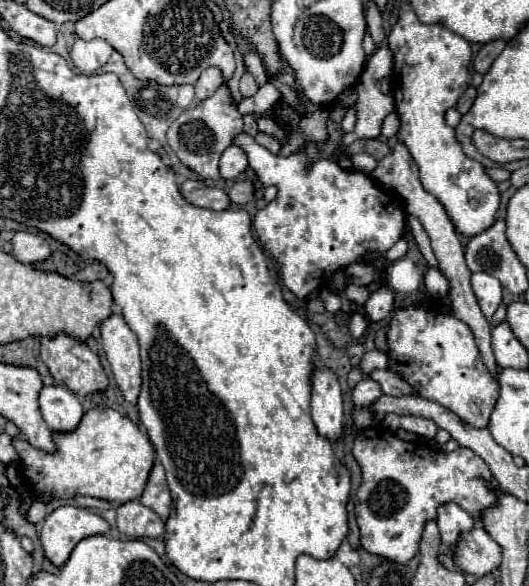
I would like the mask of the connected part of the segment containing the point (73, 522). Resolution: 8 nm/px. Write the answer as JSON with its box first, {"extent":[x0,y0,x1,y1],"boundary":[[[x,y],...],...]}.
{"extent":[40,506,108,568],"boundary":[[[60,506],[46,516],[40,530],[40,542],[46,558],[62,568],[82,538],[106,534],[108,530],[108,522],[94,512],[80,506]]]}

